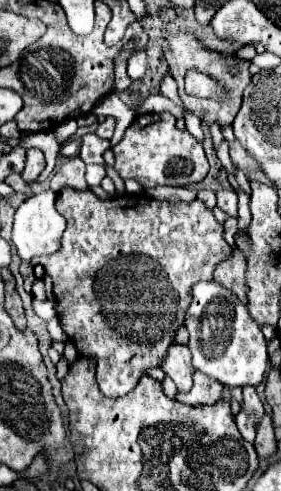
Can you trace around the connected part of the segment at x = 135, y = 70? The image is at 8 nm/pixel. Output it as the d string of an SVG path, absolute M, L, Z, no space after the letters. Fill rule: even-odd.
M137 52L129 58L129 66L127 66L127 74L131 80L139 80L143 78L147 70L147 54L145 52Z

